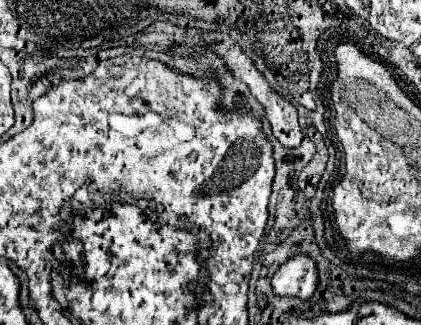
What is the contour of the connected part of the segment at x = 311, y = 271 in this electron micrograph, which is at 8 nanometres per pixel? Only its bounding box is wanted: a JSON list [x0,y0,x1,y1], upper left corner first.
[272,256,318,300]

